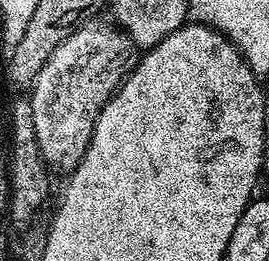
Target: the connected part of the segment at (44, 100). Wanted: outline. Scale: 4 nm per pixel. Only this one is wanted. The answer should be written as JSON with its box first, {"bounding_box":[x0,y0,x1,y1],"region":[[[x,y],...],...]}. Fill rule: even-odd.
{"bounding_box":[29,21,141,172],"region":[[[99,21],[84,22],[83,25],[77,26],[64,42],[57,44],[53,56],[45,60],[41,72],[37,72],[37,80],[29,87],[29,94],[31,94],[29,121],[39,145],[40,155],[52,171],[70,172],[77,168],[77,164],[91,146],[97,116],[103,111],[104,104],[123,83],[124,78],[130,74],[131,68],[139,63],[141,57],[140,47],[135,45],[135,41],[123,29],[110,21],[109,23]]]}

